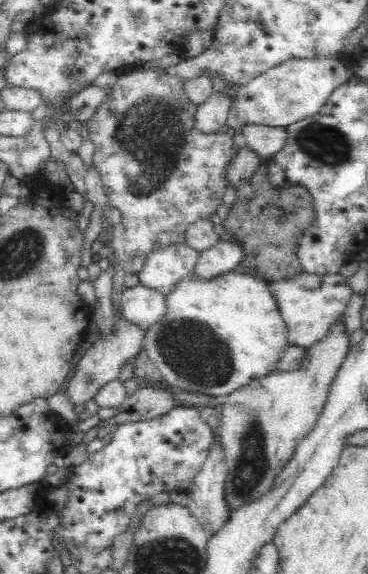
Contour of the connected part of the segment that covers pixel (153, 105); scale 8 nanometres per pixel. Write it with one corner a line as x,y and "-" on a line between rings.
134,68
127,74
119,73
118,80
107,90
112,101
103,102
96,108
92,119
87,121
89,136
94,144
93,163
102,174
109,203
120,211
121,220
113,226
112,238
108,243
110,258
105,262
102,273
92,282
96,302
89,321
97,327
97,332
108,331
114,321
111,295
112,279
118,271
138,273
150,251
159,246
184,242
187,229
194,221
214,214
223,203
225,187
222,171
232,159
234,151
232,132
202,134
194,128
194,115
197,107
184,94
182,81
177,77
159,77
152,70

